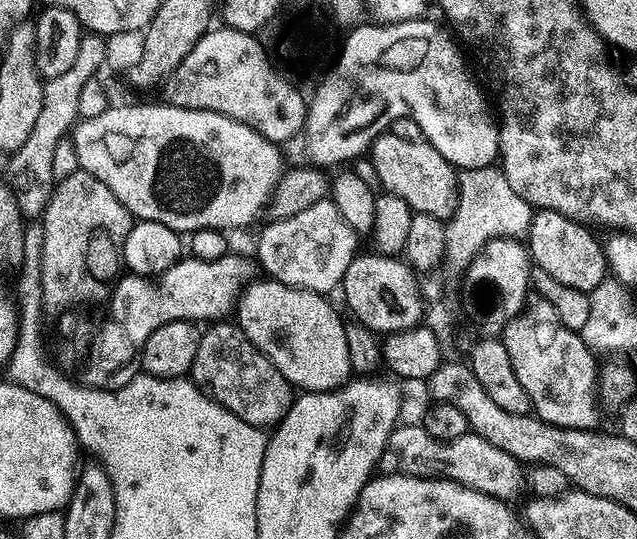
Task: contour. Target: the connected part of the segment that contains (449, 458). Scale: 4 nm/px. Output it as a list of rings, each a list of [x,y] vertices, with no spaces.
[[[401,423],[390,434],[386,452],[390,458],[392,455],[392,464],[396,467],[393,469],[397,473],[406,476],[427,476],[437,480],[453,480],[462,486],[474,489],[476,492],[485,492],[486,495],[495,496],[497,500],[505,502],[510,500],[510,496],[514,496],[519,492],[520,484],[522,488],[526,480],[521,461],[515,460],[510,454],[506,454],[506,450],[498,450],[498,446],[490,446],[490,442],[486,442],[486,438],[475,434],[454,438],[450,441],[439,440],[430,434],[426,434],[426,430],[419,423]]]

